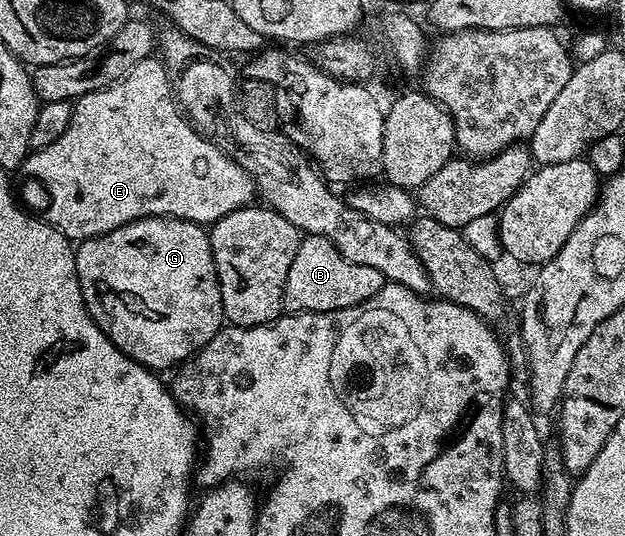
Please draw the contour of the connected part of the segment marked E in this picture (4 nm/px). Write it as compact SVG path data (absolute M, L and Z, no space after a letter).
M161 58L140 61L129 75L111 87L73 100L72 106L74 112L68 129L52 145L31 151L20 168L21 174L42 183L50 198L45 218L66 239L95 239L125 223L161 215L209 225L255 202L256 188L251 175L184 118L172 90L172 75Z

